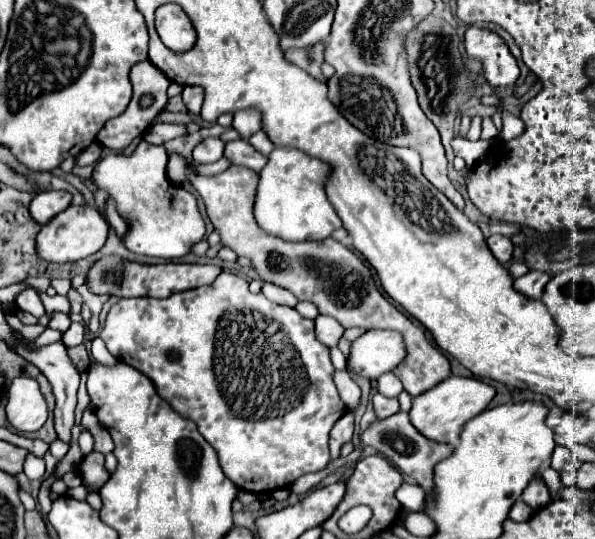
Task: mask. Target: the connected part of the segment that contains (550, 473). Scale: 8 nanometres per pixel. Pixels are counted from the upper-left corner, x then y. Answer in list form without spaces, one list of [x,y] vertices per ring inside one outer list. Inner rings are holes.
[[[542,467],[540,469],[540,473],[542,473],[542,479],[546,481],[546,485],[550,487],[550,491],[552,491],[552,495],[558,491],[558,487],[562,487],[562,481],[560,481],[560,473],[556,471],[556,469],[552,469],[552,467]]]

